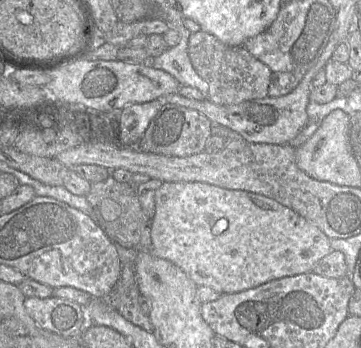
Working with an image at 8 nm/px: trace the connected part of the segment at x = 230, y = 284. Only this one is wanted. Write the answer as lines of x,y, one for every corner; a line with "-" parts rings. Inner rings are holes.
163,182
155,193
155,207
150,251
181,268
197,286
207,286
221,294
237,293
272,280
311,272
319,260
332,252
330,238
318,227
261,194
205,182

